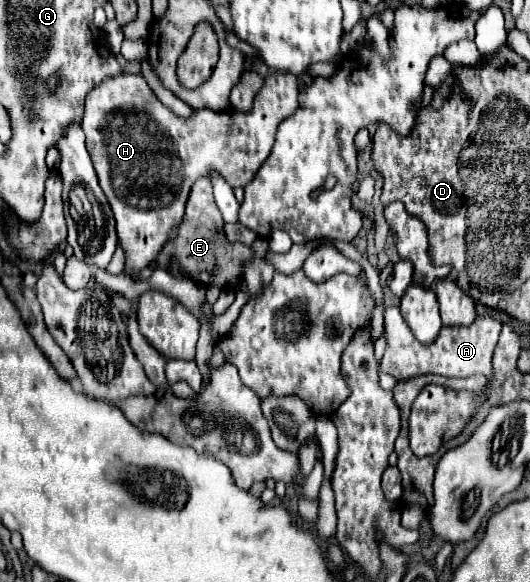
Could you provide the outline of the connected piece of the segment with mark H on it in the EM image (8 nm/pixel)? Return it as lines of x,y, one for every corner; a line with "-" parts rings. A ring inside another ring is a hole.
124,73
104,79
98,87
94,87
94,91
90,91
90,95
86,97
82,129
86,133
88,153
98,173
100,187
108,197
108,203
116,219
120,245
126,251
124,273
128,275
130,271
138,271
156,259
166,239
174,235
172,227
184,215
184,205
192,183
200,175
208,175
210,167
218,169
232,187
244,187
270,155
278,123
294,115
296,109
298,109
298,77
290,73
268,75
264,87
258,91
254,99
254,109
248,113
236,113
236,111
216,113
200,109
188,121
176,117
168,107
164,107
142,75

